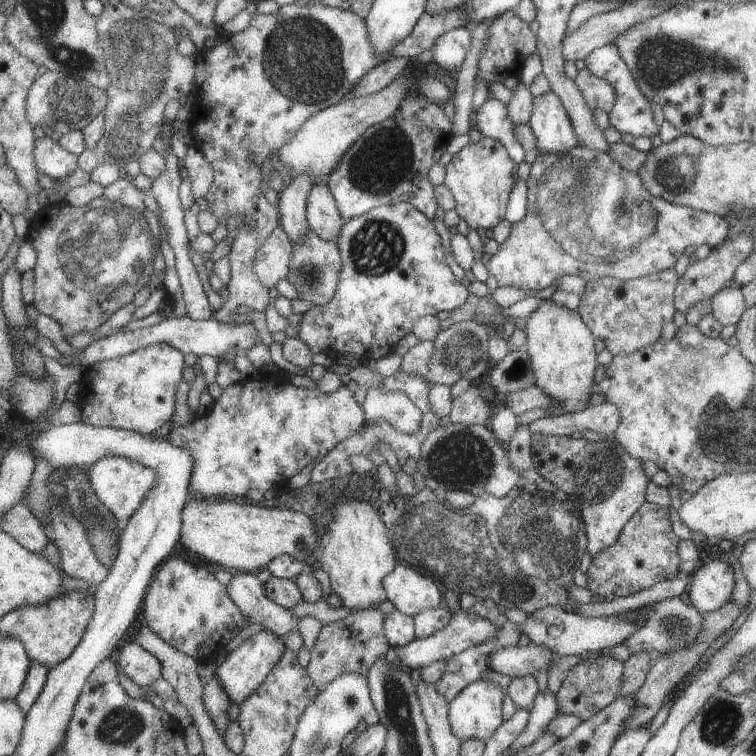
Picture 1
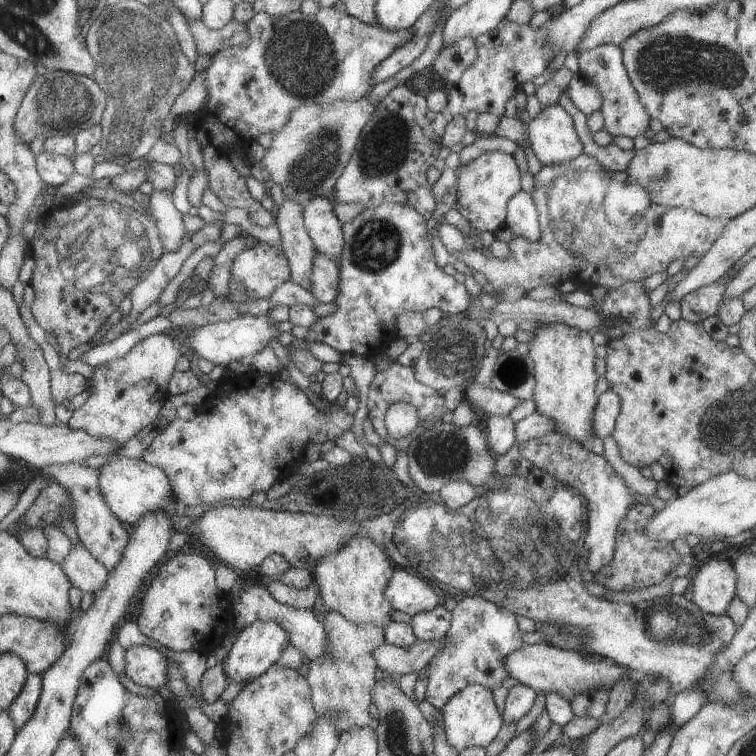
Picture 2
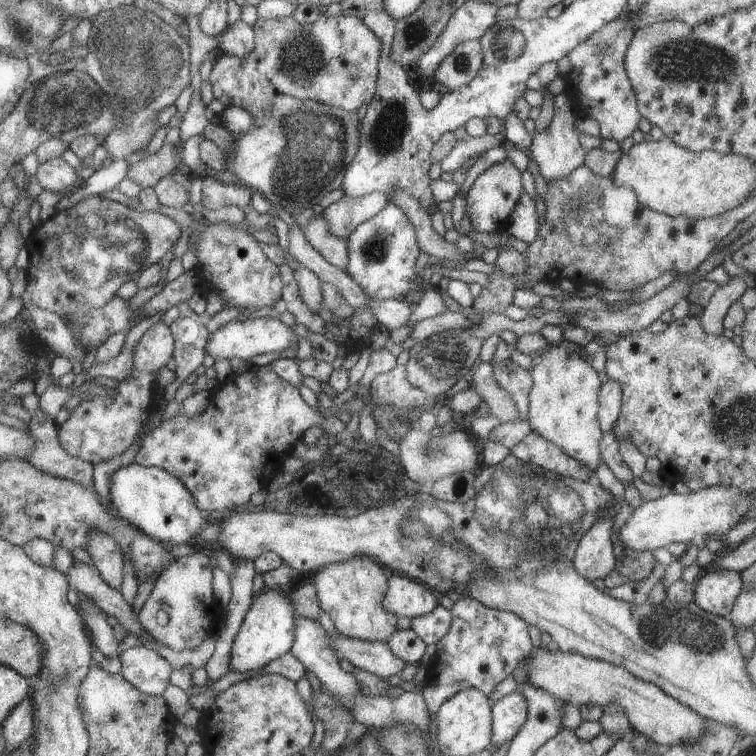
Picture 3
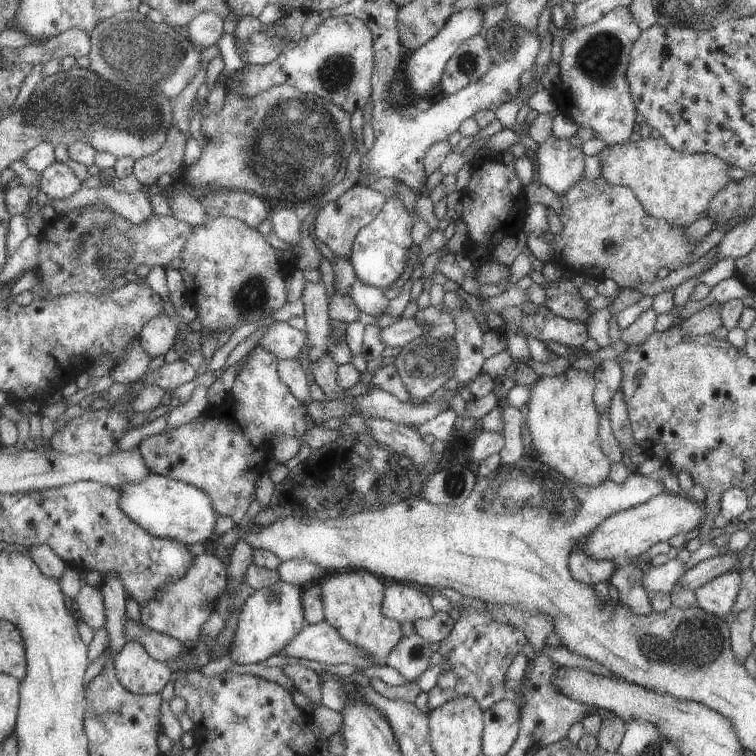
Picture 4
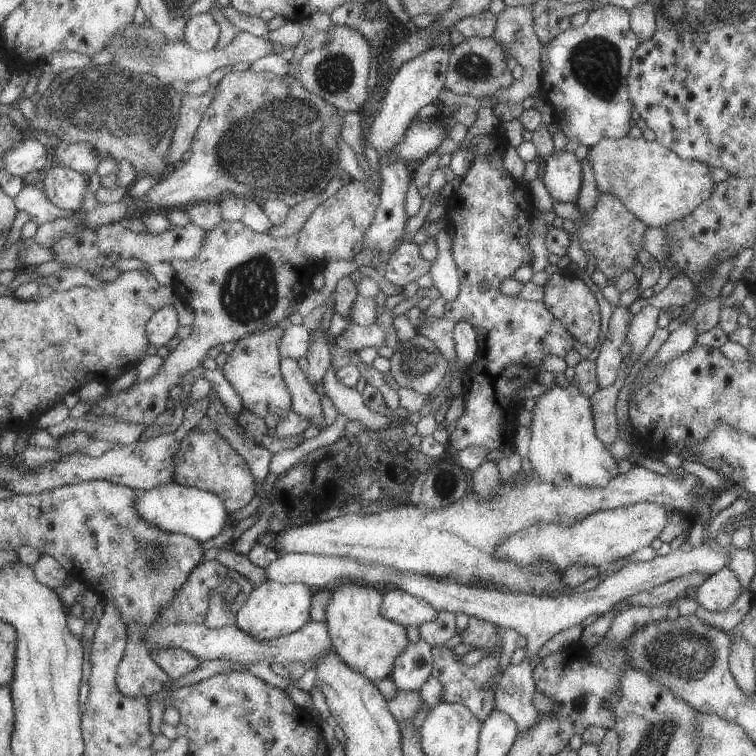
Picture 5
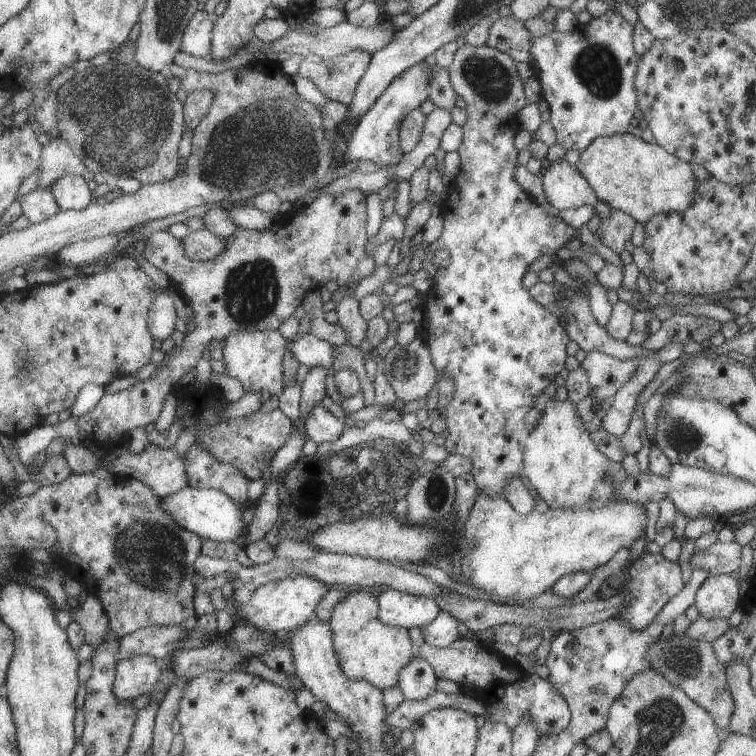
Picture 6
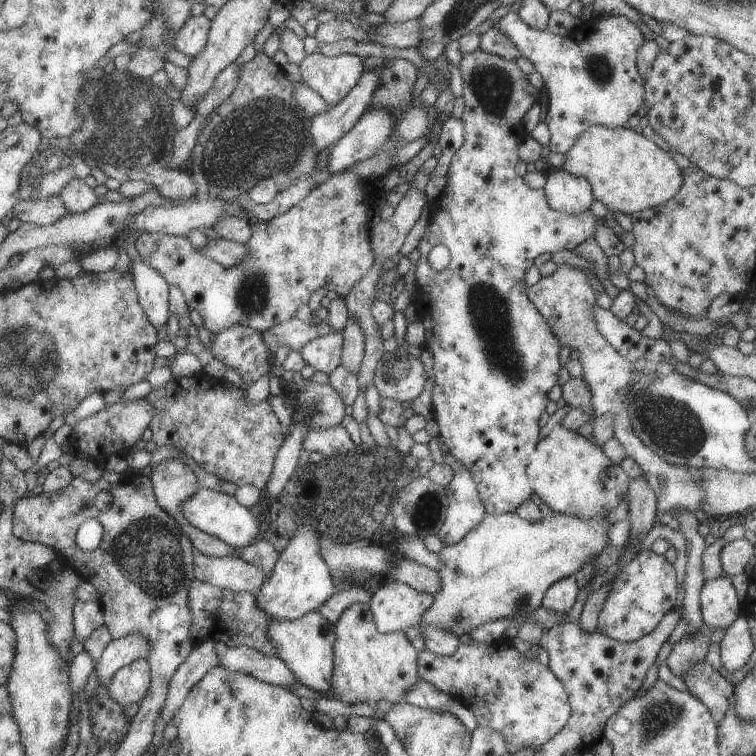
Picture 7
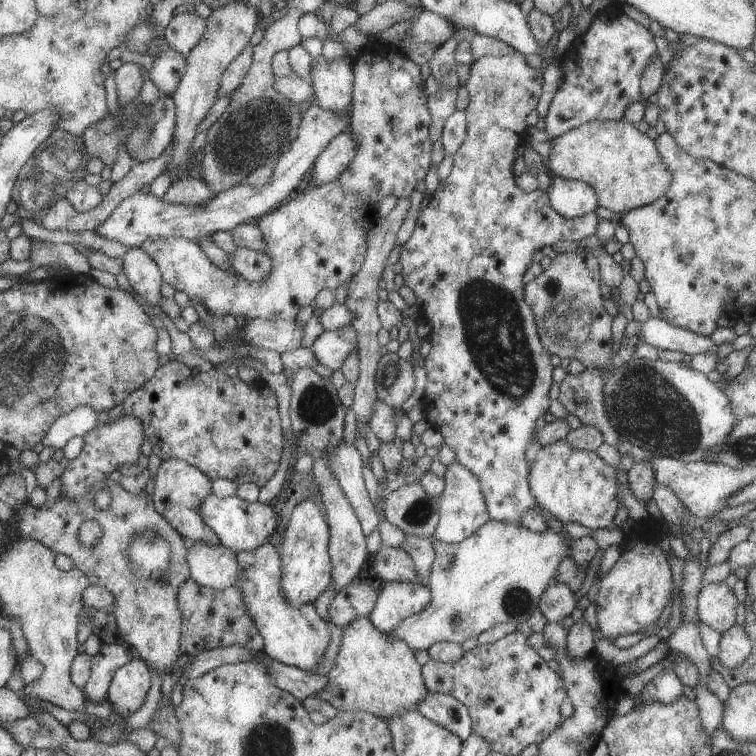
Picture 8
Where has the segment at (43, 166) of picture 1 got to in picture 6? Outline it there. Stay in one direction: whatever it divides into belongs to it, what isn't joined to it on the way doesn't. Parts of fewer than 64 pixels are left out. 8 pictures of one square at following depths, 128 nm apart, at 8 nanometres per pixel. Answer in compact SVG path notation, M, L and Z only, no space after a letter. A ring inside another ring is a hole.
M65 173L48 188L60 210L81 210L91 202L92 192L87 187L87 181L79 175Z

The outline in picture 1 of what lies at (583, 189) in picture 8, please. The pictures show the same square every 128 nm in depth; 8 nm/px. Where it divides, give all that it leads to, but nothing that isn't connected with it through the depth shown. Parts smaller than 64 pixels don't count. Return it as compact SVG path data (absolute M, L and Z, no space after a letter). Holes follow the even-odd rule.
M551 89L532 97L528 125L541 153L564 153L578 144L566 107Z

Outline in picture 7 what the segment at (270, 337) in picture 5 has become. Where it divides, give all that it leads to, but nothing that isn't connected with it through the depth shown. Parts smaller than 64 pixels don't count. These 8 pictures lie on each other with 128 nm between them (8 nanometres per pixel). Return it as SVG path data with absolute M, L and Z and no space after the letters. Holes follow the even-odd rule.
M235 323L225 331L212 335L210 341L210 354L226 367L233 368L242 383L250 386L272 370L274 351L265 347L261 333L251 327Z

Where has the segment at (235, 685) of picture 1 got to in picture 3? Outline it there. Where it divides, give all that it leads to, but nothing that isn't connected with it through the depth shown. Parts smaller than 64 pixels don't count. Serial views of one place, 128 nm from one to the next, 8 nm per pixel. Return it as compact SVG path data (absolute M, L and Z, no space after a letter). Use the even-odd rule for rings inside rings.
M268 590L260 596L254 594L251 606L247 609L230 646L229 670L257 670L289 651L294 642L294 616L294 608L286 590Z

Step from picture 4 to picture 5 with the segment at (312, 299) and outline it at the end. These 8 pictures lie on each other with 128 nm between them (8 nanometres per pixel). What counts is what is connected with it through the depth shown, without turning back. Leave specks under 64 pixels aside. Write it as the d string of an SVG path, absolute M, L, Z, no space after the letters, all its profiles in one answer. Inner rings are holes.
M320 328L310 332L310 347L307 348L307 372L305 378L309 386L315 389L315 386L321 384L323 374L327 372L330 366L330 350L327 339L323 338L323 332Z

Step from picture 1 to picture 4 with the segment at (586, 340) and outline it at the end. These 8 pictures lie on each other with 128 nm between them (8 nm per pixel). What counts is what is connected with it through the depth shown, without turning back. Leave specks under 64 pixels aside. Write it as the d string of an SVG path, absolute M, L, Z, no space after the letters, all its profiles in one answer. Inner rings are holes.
M567 367L556 376L539 376L538 380L529 385L530 395L527 399L527 414L524 422L529 429L535 460L557 471L571 484L590 487L601 484L607 479L611 464L601 452L598 439L598 411L594 407L595 380L587 371Z

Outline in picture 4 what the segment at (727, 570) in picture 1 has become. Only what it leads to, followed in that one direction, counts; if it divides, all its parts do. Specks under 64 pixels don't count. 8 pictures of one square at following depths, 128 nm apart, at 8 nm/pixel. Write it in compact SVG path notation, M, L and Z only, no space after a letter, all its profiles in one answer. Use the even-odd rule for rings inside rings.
M735 569L724 572L694 590L696 604L705 612L724 618L734 606L741 576Z

